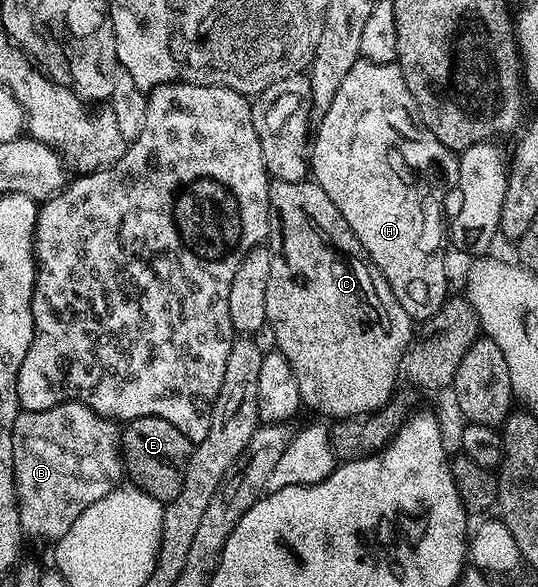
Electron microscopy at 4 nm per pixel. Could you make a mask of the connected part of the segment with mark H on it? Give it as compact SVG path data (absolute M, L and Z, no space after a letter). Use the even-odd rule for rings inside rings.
M358 59L355 65L351 65L347 77L343 77L343 85L339 85L339 93L335 93L335 101L331 101L331 109L322 117L315 127L315 134L311 139L311 175L317 184L324 189L327 197L335 201L339 213L351 225L355 237L361 243L361 250L369 257L369 262L379 269L381 276L387 281L391 293L403 305L409 318L414 321L430 319L450 298L449 275L445 272L445 255L441 250L447 247L447 215L445 219L445 187L441 184L441 171L436 167L437 159L453 159L454 151L447 149L423 124L417 113L417 102L411 97L411 89L407 89L407 81L403 81L403 73L396 63L373 63L370 59Z

